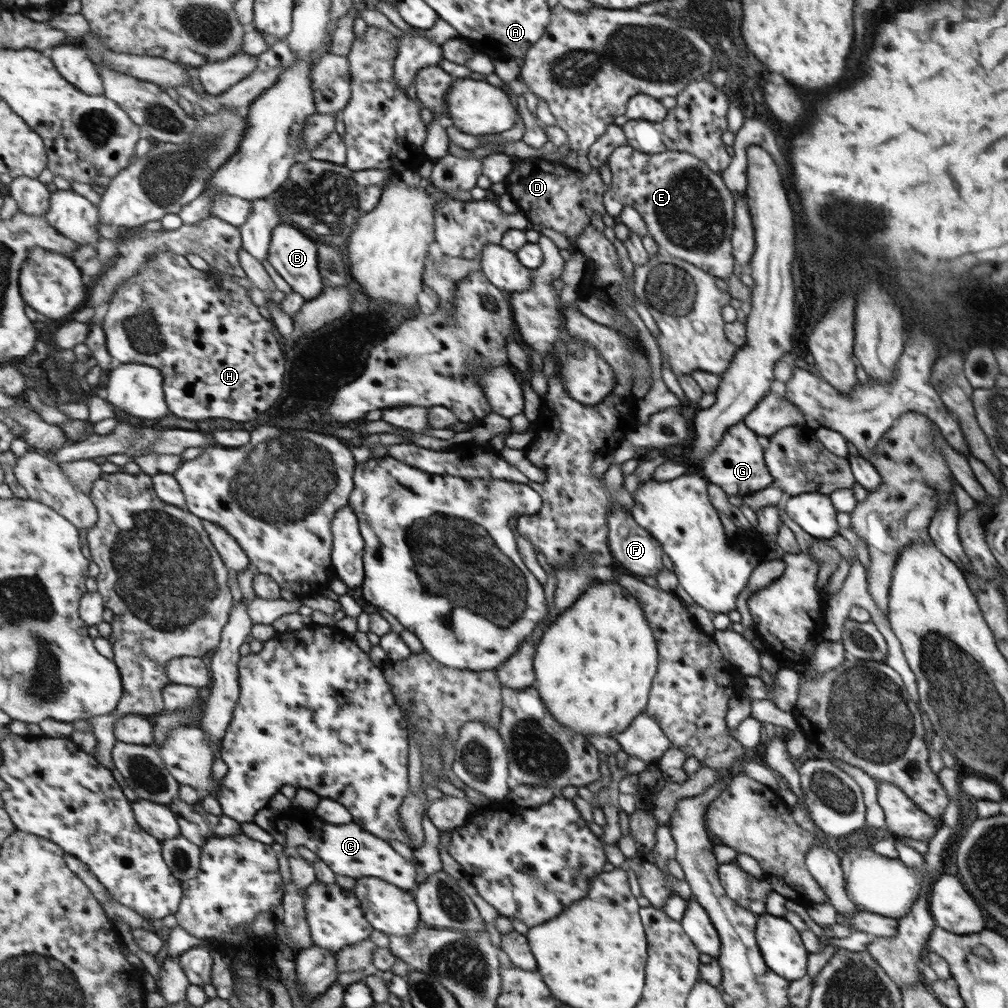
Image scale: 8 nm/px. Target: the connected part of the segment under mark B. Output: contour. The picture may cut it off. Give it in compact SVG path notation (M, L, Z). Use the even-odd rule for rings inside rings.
M281 224L274 228L268 260L292 291L301 294L306 302L319 298L325 292L326 286L320 273L318 246L303 232L293 228L293 224Z

